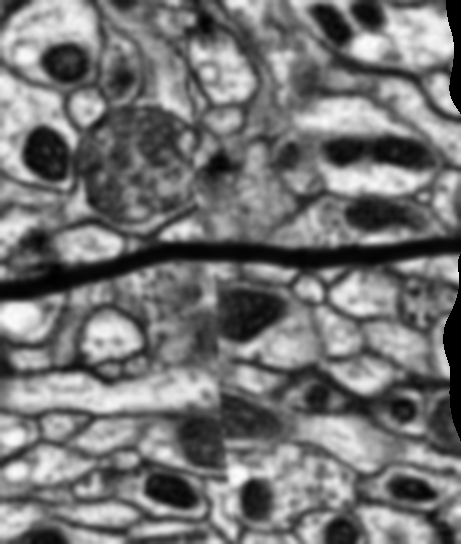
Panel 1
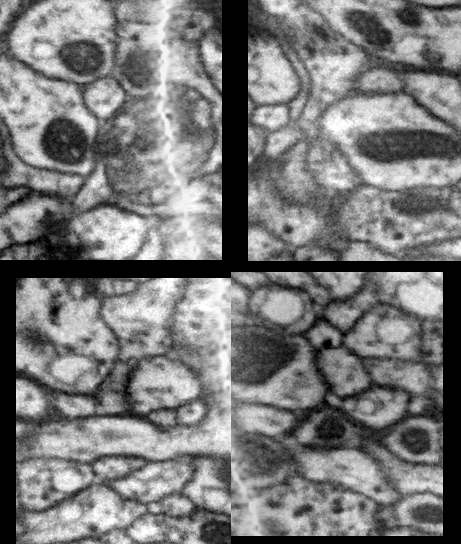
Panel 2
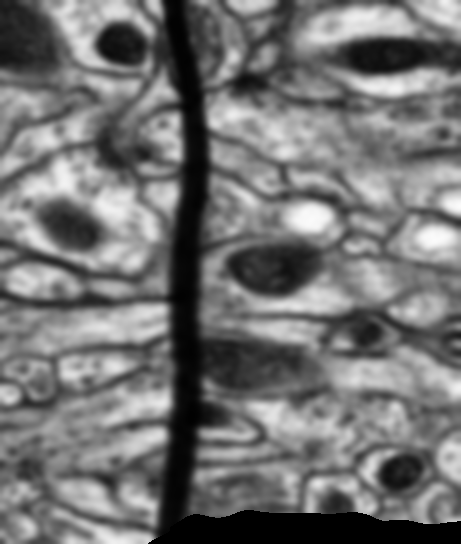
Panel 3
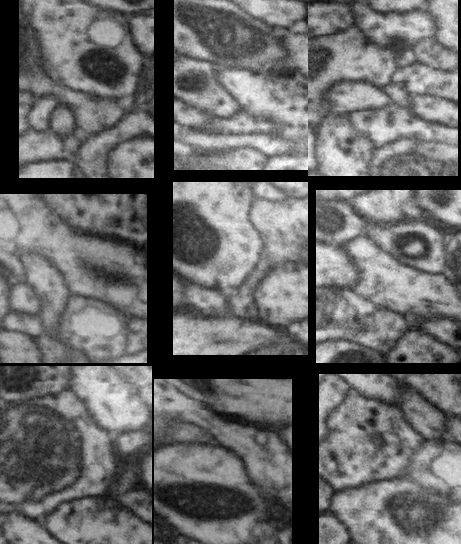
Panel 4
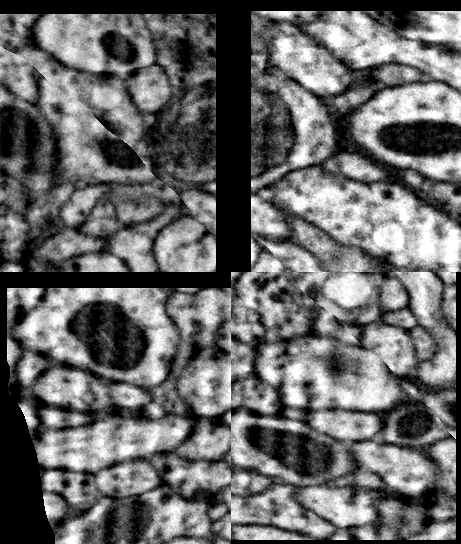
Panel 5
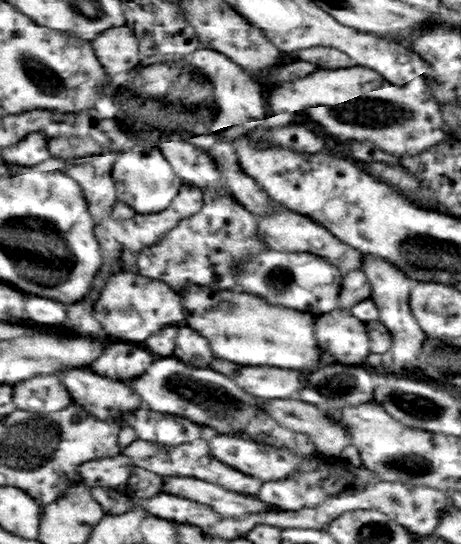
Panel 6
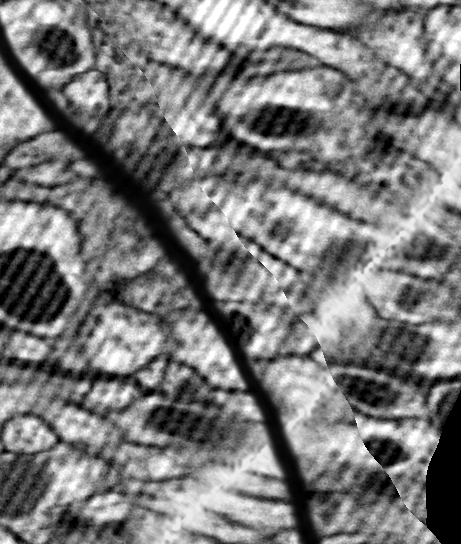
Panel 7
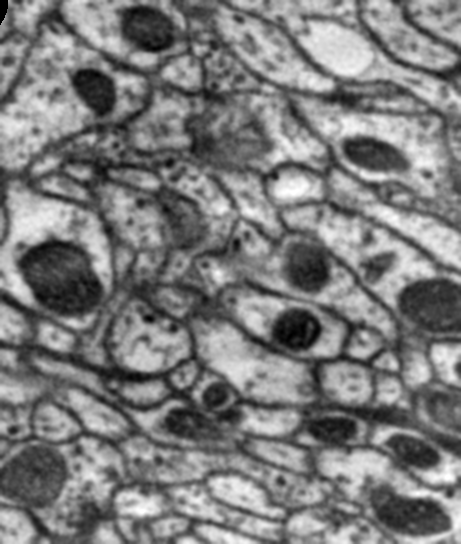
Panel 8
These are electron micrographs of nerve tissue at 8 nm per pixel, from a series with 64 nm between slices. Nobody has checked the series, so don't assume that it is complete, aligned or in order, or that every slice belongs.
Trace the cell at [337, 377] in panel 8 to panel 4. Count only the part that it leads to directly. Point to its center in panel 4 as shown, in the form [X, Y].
[17, 354]

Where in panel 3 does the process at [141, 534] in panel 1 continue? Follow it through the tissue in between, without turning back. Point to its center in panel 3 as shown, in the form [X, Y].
[220, 455]

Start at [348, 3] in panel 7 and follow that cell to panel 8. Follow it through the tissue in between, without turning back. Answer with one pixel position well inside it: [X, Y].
[404, 41]

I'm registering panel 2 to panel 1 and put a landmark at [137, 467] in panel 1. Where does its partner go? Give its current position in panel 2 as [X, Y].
[192, 513]

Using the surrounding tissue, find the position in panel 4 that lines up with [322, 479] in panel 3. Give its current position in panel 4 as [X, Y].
[284, 161]

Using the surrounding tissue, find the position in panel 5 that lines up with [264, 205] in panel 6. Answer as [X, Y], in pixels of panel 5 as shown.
[316, 239]

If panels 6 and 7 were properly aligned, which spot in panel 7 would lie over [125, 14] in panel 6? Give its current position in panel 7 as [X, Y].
[99, 57]

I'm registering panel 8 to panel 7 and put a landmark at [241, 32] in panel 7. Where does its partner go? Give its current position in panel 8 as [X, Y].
[353, 66]

